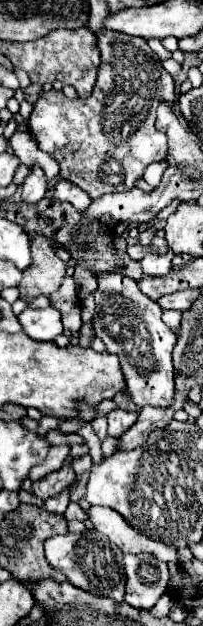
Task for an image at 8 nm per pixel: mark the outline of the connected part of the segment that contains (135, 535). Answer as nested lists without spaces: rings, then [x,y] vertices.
[[[89,506],[85,512],[87,512],[89,520],[93,522],[95,530],[105,534],[125,554],[127,552],[133,552],[133,554],[153,552],[161,562],[177,562],[177,550],[175,548],[139,534],[135,528],[131,528],[125,522],[125,518],[119,512],[111,510],[111,508],[103,508],[103,506]]]

